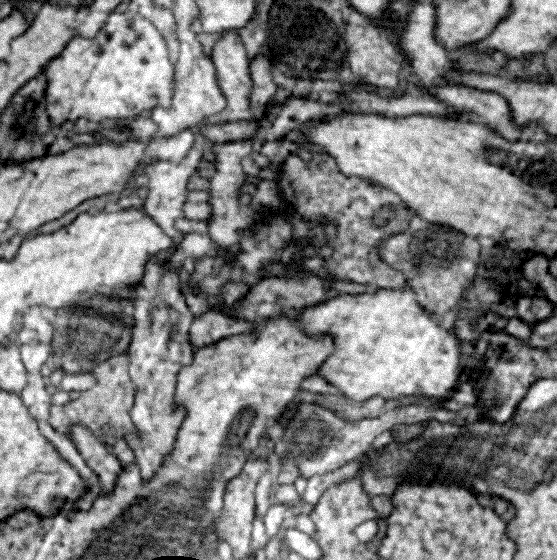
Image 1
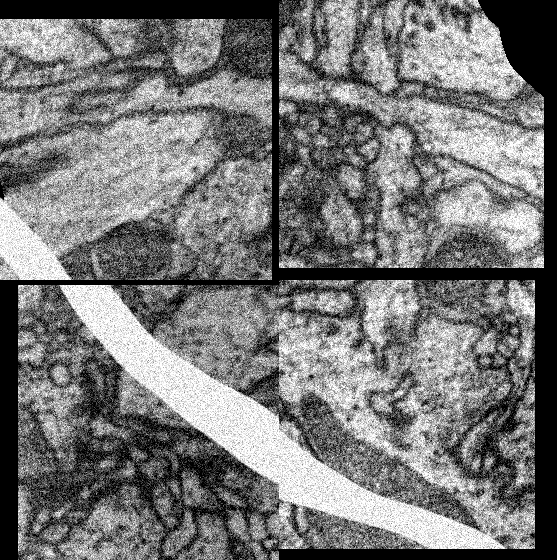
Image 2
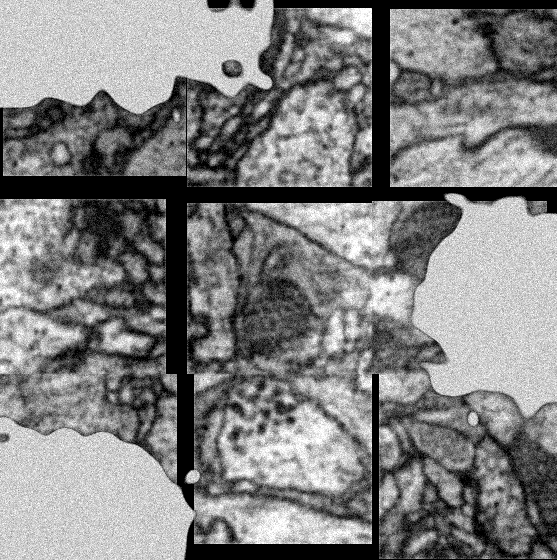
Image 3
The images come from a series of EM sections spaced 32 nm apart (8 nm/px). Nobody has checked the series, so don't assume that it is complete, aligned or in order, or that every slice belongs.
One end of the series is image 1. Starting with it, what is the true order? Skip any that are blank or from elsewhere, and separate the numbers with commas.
1, 2, 3

